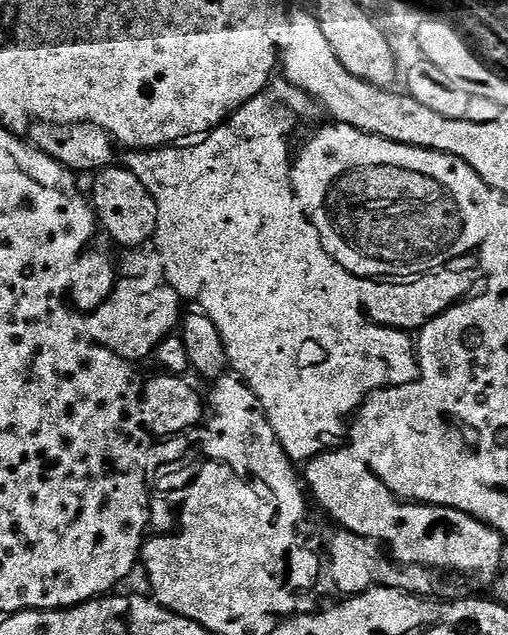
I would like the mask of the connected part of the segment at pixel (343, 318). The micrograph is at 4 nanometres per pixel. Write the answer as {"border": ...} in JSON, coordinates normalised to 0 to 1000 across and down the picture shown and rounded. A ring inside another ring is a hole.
{"border":[[[522,142],[492,161],[484,161],[439,195],[419,202],[392,224],[378,224],[368,230],[333,230],[305,236],[260,236],[250,241],[252,247],[240,252],[240,258],[242,263],[258,268],[272,280],[272,287],[280,287],[280,293],[287,293],[287,299],[299,307],[311,324],[311,356],[303,386],[307,384],[307,397],[315,402],[313,420],[323,424],[331,435],[337,435],[339,447],[356,457],[356,474],[370,477],[372,472],[378,482],[409,496],[413,507],[421,507],[421,513],[429,513],[429,526],[437,526],[437,539],[445,545],[455,584],[472,592],[488,605],[492,614],[506,622],[508,633],[514,635],[516,646],[528,655],[539,683],[545,685],[571,724],[604,728],[616,718],[624,718],[628,712],[640,710],[642,699],[636,699],[636,693],[654,693],[659,687],[673,685],[675,680],[679,685],[681,669],[709,647],[711,636],[734,617],[754,611],[781,611],[793,605],[817,606],[827,580],[819,545],[805,524],[738,510],[724,501],[722,491],[717,490],[711,436],[691,435],[661,411],[661,406],[646,398],[646,392],[638,389],[638,376],[630,373],[630,364],[594,332],[591,317],[583,312],[583,302],[575,298],[577,247],[571,239],[567,246],[565,208],[575,202],[575,187],[581,186],[583,176],[591,183],[612,180],[614,170],[618,172],[614,153],[589,142],[567,142],[559,157],[549,157],[531,146],[533,143]]]}

